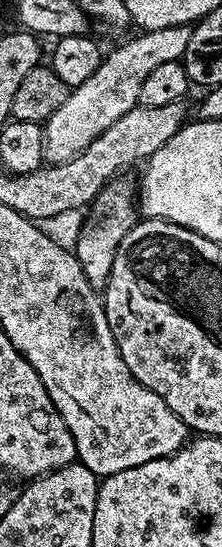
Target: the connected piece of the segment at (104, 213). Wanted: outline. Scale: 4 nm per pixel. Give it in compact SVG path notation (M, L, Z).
M123 179L110 180L97 194L86 213L87 225L80 230L79 237L73 243L75 257L81 262L81 270L85 270L85 278L89 278L97 290L107 287L117 246L121 246L121 238L125 238L127 231L137 223L137 188L134 183Z

